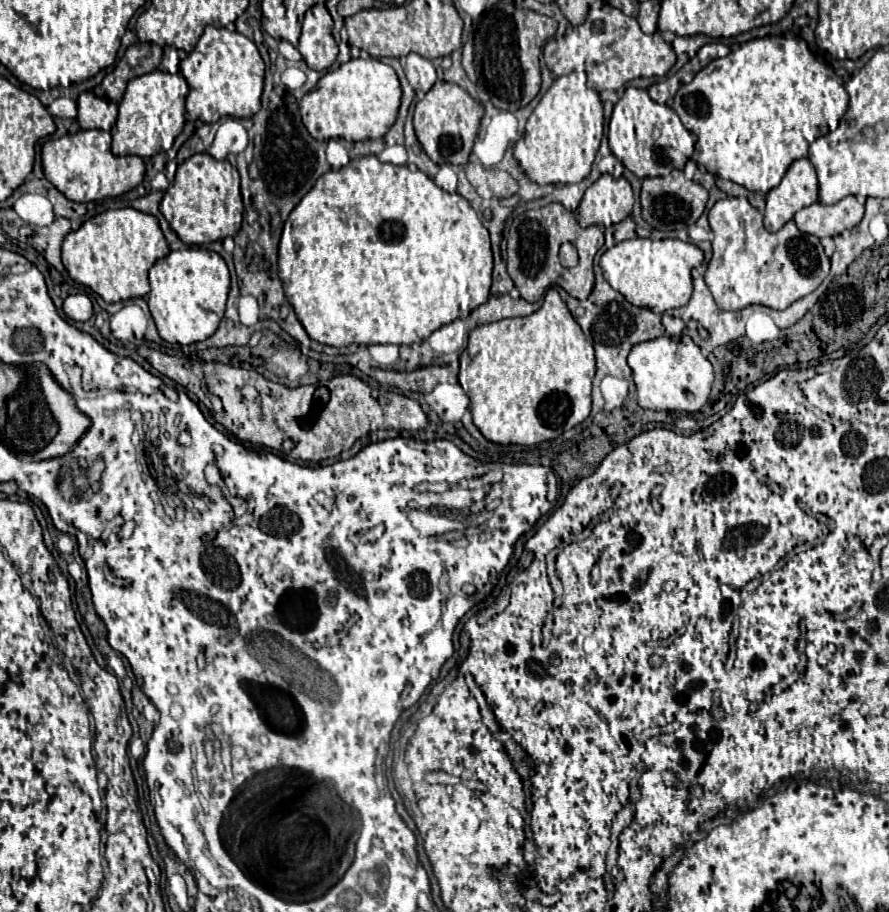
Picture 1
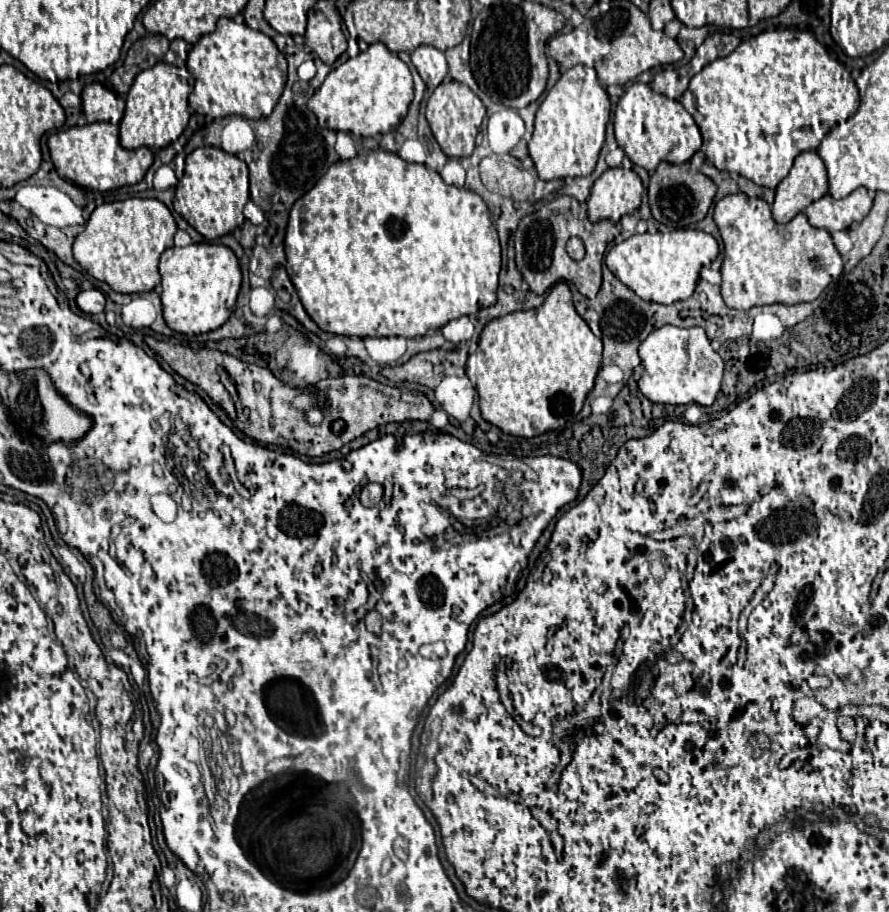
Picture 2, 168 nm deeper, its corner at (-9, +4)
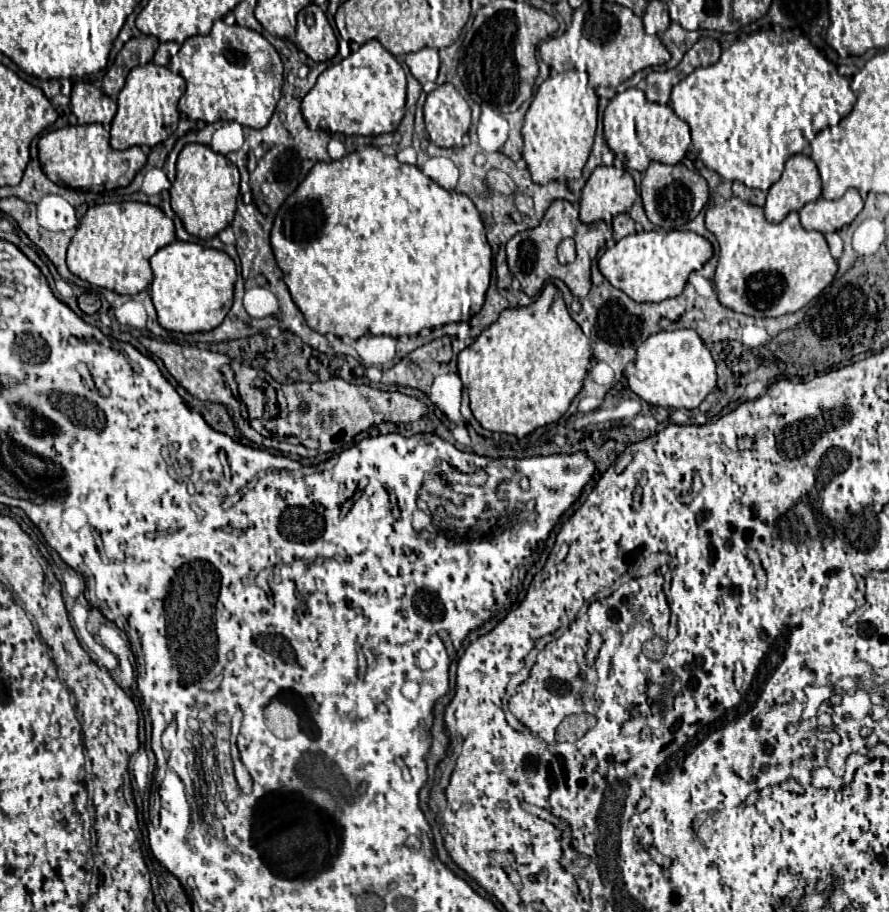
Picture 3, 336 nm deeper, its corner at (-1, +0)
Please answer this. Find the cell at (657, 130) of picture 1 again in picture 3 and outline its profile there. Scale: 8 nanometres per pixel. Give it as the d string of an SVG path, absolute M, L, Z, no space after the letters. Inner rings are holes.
M629 88L617 94L605 108L603 114L603 134L605 142L613 150L613 154L625 162L627 168L643 172L649 162L661 164L677 164L685 156L691 136L689 126L665 104L651 104L643 90Z

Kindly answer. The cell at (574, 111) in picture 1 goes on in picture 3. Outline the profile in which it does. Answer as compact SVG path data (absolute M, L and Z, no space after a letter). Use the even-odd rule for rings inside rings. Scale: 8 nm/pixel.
M569 70L547 78L533 96L533 102L525 114L523 124L523 160L531 172L535 184L547 184L551 180L575 180L581 178L583 166L591 154L597 128L597 94L589 88L587 74Z

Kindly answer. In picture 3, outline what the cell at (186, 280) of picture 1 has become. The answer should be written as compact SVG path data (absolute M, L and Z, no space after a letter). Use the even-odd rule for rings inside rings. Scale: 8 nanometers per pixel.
M175 240L151 258L153 284L151 298L159 324L165 330L193 334L217 328L233 304L233 286L237 278L235 262L221 250L205 248L195 242Z

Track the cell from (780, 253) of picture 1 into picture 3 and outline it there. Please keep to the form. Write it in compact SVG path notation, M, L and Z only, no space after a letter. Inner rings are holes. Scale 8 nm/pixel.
M733 196L719 206L711 206L705 212L705 226L715 234L719 242L719 264L715 272L715 290L719 302L735 312L743 312L757 318L775 318L783 314L791 314L809 304L837 274L837 262L829 252L829 246L821 232L805 230L799 224L799 214L791 212L783 222L771 224L763 216L763 208L743 202Z

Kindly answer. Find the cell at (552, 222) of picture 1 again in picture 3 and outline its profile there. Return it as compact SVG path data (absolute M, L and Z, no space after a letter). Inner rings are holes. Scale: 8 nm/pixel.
M557 199L549 210L545 212L543 220L539 222L539 226L535 228L527 228L523 232L517 232L509 242L507 242L507 264L511 274L519 280L521 290L533 298L537 296L547 280L559 278L567 284L567 288L573 292L573 296L577 296L579 300L583 300L589 290L591 290L591 263L593 258L597 256L599 248L605 246L607 242L607 226L603 222L597 224L583 224L579 220L579 203L571 203L565 199ZM563 238L573 238L577 244L577 260L573 264L565 264L561 266L557 262L557 242L561 242Z

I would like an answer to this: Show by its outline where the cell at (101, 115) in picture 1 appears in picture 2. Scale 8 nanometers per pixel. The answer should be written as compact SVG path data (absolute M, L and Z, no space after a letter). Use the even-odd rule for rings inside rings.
M99 82L89 84L81 92L81 108L87 122L119 124L125 112L125 98L107 90Z

